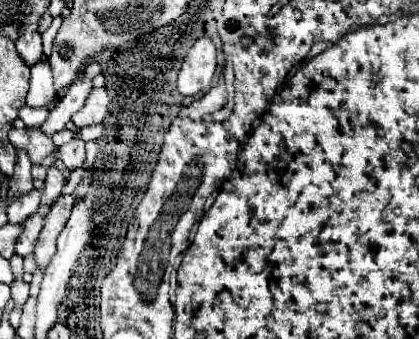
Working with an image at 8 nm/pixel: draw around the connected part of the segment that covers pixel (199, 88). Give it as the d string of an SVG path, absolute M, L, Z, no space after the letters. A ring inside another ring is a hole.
M198 39L188 55L178 75L178 91L182 95L198 95L210 89L216 71L216 45L212 39Z

